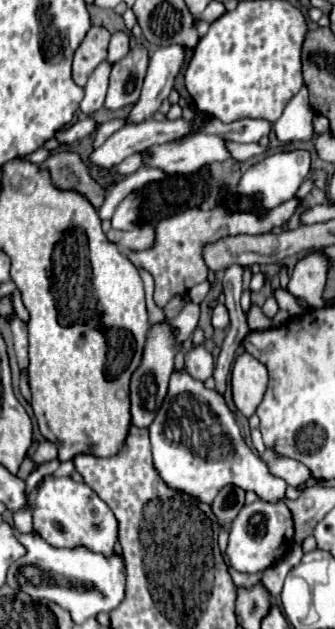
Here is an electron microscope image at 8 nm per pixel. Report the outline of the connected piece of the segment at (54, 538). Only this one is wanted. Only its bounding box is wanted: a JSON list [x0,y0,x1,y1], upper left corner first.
[32,477,118,555]

